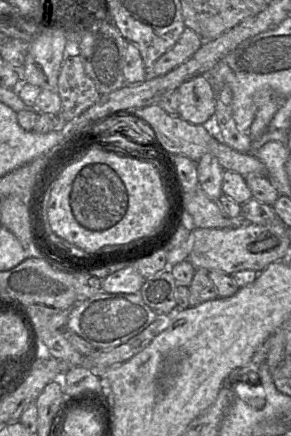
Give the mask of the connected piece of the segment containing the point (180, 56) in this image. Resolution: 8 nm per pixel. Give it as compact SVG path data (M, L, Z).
M185 27L178 41L165 52L151 68L146 69L146 79L162 76L190 59L202 46L202 38Z

